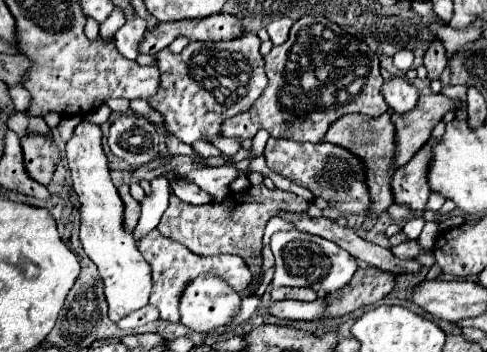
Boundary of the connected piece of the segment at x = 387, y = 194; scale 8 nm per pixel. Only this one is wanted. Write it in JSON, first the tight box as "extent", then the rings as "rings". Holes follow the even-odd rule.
{"extent":[325,114,397,230],"rings":[[[345,114],[343,118],[337,118],[329,130],[325,132],[325,140],[337,146],[345,146],[347,150],[351,150],[353,154],[357,154],[365,166],[367,166],[367,184],[369,184],[369,194],[371,194],[371,212],[366,212],[366,218],[363,223],[364,230],[370,230],[376,220],[377,216],[393,204],[393,192],[391,192],[391,174],[395,172],[393,166],[393,154],[397,152],[397,136],[393,130],[393,124],[389,120],[389,114],[381,114],[377,118],[367,118],[365,114]],[[365,120],[369,122],[371,130],[365,130]]]}

